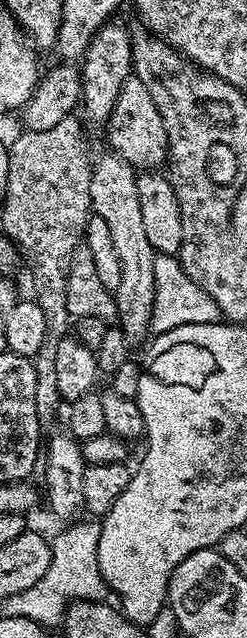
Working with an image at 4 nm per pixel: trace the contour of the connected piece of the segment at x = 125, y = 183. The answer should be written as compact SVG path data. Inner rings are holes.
M106 152L106 157L96 158L91 175L91 203L93 213L103 223L107 223L107 231L111 231L111 243L115 243L115 253L121 263L121 278L115 291L117 299L116 324L125 333L131 343L141 341L151 333L153 304L155 303L156 279L155 261L158 254L147 239L146 228L143 227L142 208L137 190L137 173L117 156Z

